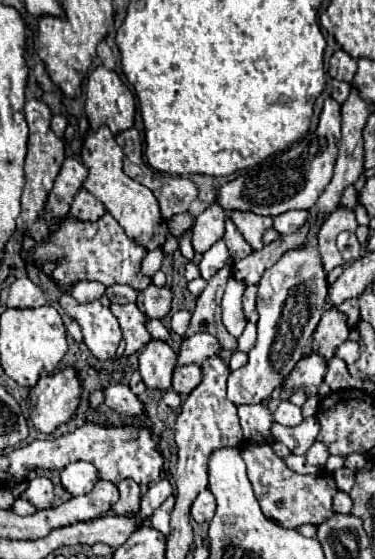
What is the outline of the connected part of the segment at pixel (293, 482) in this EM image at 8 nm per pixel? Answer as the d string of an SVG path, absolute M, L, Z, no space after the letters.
M242 443L240 449L248 467L248 479L254 487L256 499L262 503L262 513L268 519L276 521L286 529L296 529L298 525L304 525L304 523L320 525L322 521L334 515L332 497L336 495L336 485L332 477L320 479L316 475L298 475L290 471L284 465L284 461L274 455L270 443L264 443L264 445Z

